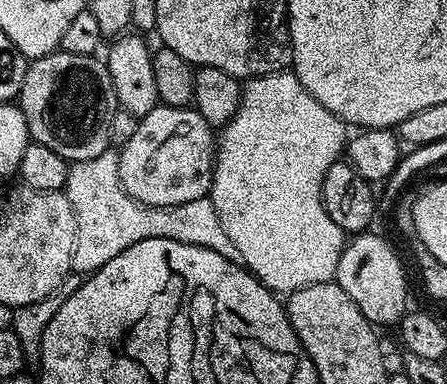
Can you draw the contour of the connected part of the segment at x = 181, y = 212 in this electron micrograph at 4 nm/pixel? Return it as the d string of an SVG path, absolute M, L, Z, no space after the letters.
M107 150L99 158L87 158L68 165L63 189L71 210L75 210L75 250L73 251L72 271L77 274L97 272L111 258L123 254L135 242L147 238L171 238L191 246L203 246L223 254L223 258L239 261L239 250L227 238L219 214L208 198L187 202L174 208L149 208L140 204L119 182L119 155Z

